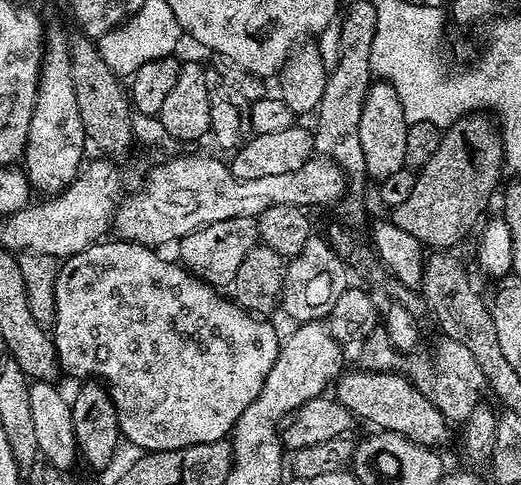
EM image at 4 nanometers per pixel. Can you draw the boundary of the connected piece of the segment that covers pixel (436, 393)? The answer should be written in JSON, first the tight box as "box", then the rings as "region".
{"box":[367,333,486,424],"region":[[[376,333],[371,336],[370,343],[376,348],[369,357],[367,366],[378,371],[403,372],[408,380],[423,393],[428,396],[428,400],[439,409],[445,417],[453,424],[463,424],[465,419],[474,413],[474,409],[481,406],[480,390],[485,390],[486,384],[484,374],[478,361],[474,361],[474,356],[470,354],[470,349],[458,345],[458,341],[453,339],[437,338],[436,348],[432,355],[423,349],[417,349],[408,354],[401,354],[388,341],[388,336],[384,333]]]}

